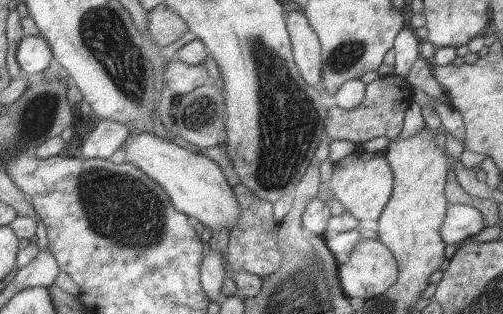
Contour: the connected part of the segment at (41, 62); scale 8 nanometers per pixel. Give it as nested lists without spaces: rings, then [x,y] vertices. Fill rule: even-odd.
[[[24,36],[18,44],[16,60],[28,76],[40,76],[54,60],[54,54],[42,36]]]

